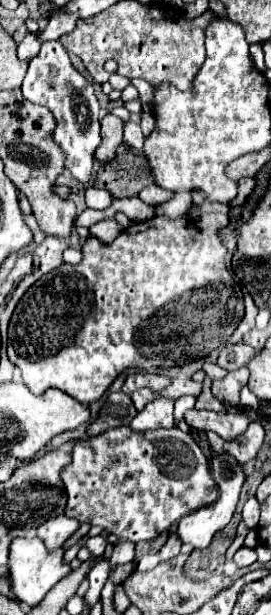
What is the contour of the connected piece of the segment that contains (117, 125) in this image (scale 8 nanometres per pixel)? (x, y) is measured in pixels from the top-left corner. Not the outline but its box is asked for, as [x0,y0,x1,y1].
[95,114,123,164]

